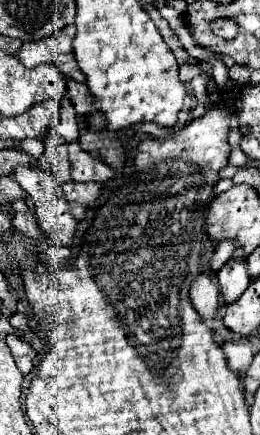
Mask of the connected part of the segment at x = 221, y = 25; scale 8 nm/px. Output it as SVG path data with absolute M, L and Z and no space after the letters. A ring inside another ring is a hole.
M216 19L216 21L212 23L212 31L214 31L216 35L224 37L224 39L232 39L232 37L236 37L236 33L238 33L238 25L236 25L234 21L230 21L230 19Z

